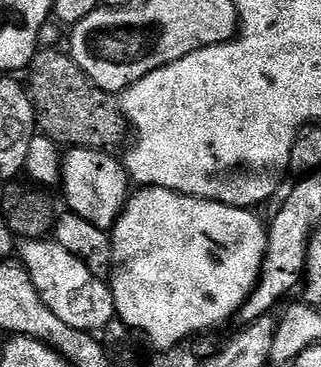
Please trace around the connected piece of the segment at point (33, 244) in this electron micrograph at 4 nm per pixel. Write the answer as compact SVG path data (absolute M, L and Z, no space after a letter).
M21 238L17 242L16 253L45 306L68 327L85 333L98 333L110 321L115 320L115 299L109 284L103 278L92 274L82 260L61 247L57 241Z

